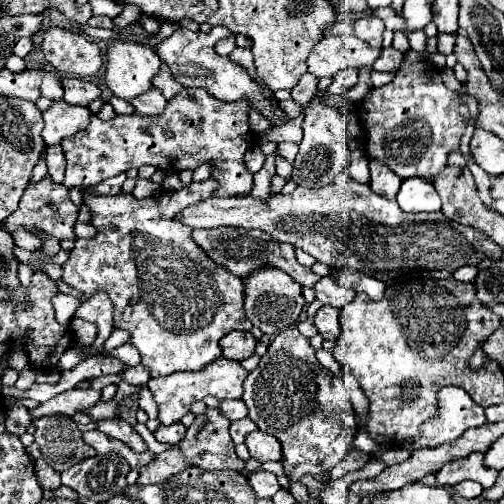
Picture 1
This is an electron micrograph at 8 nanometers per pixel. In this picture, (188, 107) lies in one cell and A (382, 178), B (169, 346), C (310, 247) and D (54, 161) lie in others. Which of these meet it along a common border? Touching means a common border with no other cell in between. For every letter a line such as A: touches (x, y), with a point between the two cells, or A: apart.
A: apart
B: touches (215, 185)
C: touches (230, 197)
D: touches (64, 162)

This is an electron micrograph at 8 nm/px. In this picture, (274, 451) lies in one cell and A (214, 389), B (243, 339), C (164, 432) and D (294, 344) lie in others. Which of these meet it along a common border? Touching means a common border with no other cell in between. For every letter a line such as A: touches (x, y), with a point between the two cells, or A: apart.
A: apart
B: apart
C: apart
D: touches (276, 439)

